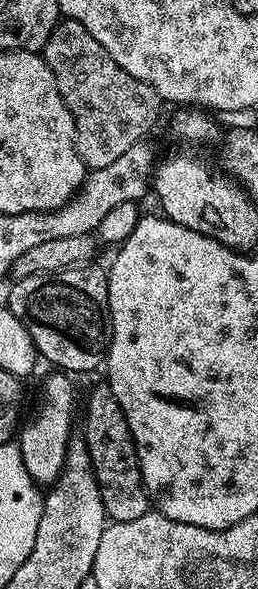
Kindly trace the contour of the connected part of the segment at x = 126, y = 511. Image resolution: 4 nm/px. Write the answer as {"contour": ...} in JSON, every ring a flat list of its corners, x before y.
{"contour":[[101,381,101,384,90,393,89,400,85,403,83,438,91,453,91,465,95,469,106,516,114,523,122,523,135,521,135,517,150,514,151,500,141,476,137,447,133,443,127,417,119,401,115,401,115,393,111,393,108,382]]}

